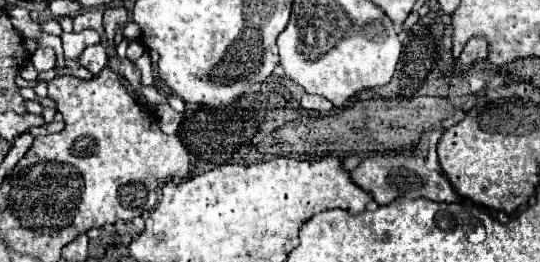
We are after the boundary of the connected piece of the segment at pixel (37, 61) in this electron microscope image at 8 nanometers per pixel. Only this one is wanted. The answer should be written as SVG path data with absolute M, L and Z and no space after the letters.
M39 48L31 54L31 64L37 72L47 72L55 68L55 52L53 48Z

